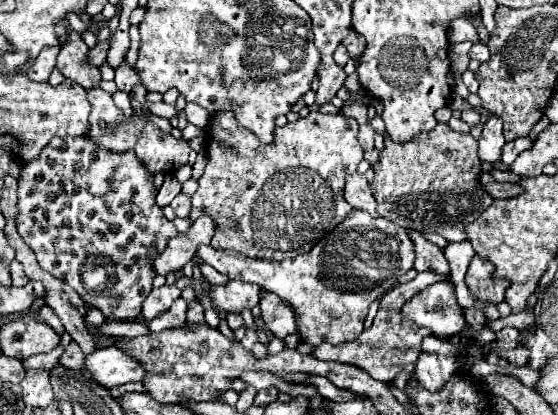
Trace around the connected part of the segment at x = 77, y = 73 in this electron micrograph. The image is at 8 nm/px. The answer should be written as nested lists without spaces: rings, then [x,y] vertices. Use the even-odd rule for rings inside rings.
[[[65,23],[65,27],[71,31],[69,37],[65,39],[65,45],[61,45],[59,57],[57,57],[57,69],[61,71],[63,77],[73,79],[75,83],[83,85],[83,87],[97,87],[101,81],[101,73],[97,67],[93,67],[93,73],[87,65],[83,65],[83,59],[87,55],[87,45],[81,41],[79,33],[73,31],[73,27],[69,23]]]

